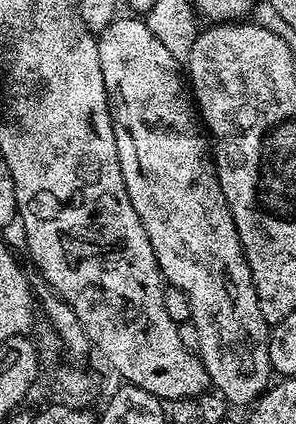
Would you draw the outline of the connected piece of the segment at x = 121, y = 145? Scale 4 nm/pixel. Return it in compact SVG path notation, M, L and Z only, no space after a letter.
M124 18L113 20L111 26L107 26L107 30L103 30L97 36L99 62L103 70L105 89L109 95L109 113L113 115L113 129L115 130L115 142L119 150L119 162L123 170L123 182L127 182L127 194L131 198L131 206L135 206L135 214L139 214L139 218L143 222L143 230L147 230L147 238L151 242L151 250L161 268L162 277L172 287L185 293L185 297L189 299L189 320L195 326L195 330L199 330L197 352L209 375L210 385L216 391L221 392L223 398L227 398L227 402L231 406L249 403L249 405L252 405L260 400L262 392L271 384L271 379L269 380L269 376L271 377L273 372L273 367L269 361L269 330L271 326L265 321L261 313L261 303L253 285L249 263L239 238L239 230L235 230L235 218L231 218L227 198L219 186L217 166L211 151L211 140L199 119L195 101L187 87L186 77L183 75L182 65L165 49L163 42L159 42L159 38L155 38L155 34L151 34L151 30L145 25L144 19L133 19L137 20L124 20Z

